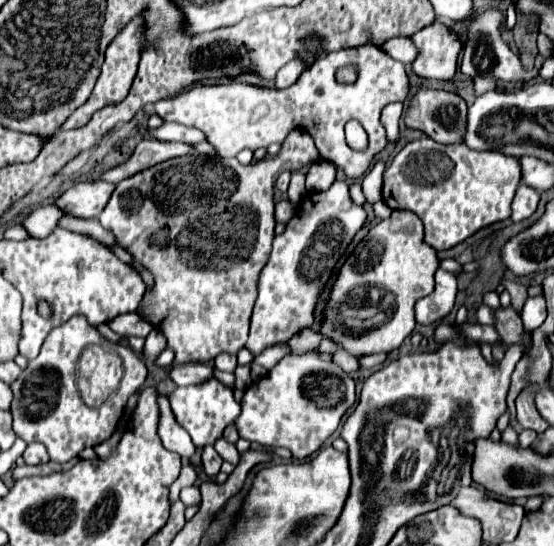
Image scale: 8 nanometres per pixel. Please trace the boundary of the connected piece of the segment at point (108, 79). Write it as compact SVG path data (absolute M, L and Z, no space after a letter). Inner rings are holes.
M139 18L131 20L129 26L123 28L123 32L117 34L115 40L109 44L109 48L107 48L107 52L105 52L105 60L101 67L101 76L99 76L99 80L97 80L97 84L95 84L93 94L89 96L89 100L87 100L81 108L77 108L77 110L67 118L67 122L63 124L65 130L67 130L67 128L85 126L85 124L91 120L93 112L105 108L105 104L119 104L119 102L129 94L131 82L133 82L135 74L137 74L139 50L141 50L141 46L143 46L143 44L141 44L141 32L143 32L141 26L143 26L143 22L141 22Z

